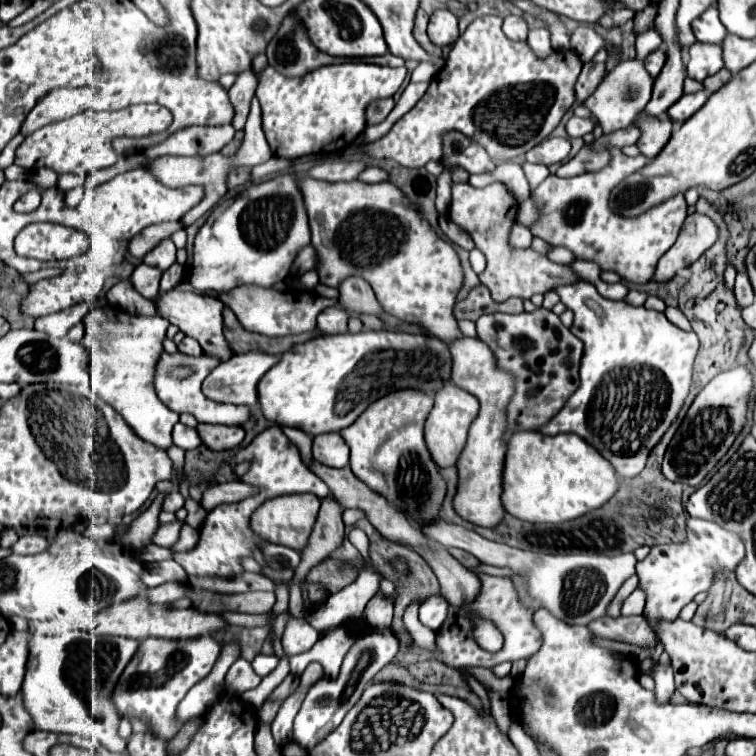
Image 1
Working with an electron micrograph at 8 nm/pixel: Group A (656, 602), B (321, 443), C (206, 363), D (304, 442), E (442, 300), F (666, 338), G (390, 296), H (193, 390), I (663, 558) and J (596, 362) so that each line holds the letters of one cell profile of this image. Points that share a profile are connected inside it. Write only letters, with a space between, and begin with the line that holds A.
A I
B
C H
D
E G
F J

